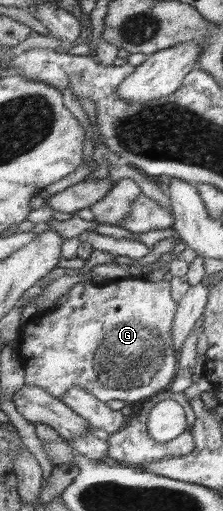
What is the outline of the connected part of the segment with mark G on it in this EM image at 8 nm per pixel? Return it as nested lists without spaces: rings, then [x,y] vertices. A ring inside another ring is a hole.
[[[141,277],[120,278],[106,284],[81,281],[67,293],[67,301],[59,308],[37,313],[21,328],[16,351],[25,367],[25,381],[42,387],[49,395],[61,399],[72,389],[82,387],[99,401],[120,399],[126,403],[141,401],[167,391],[179,371],[179,352],[174,345],[174,319],[178,305],[173,299],[170,283],[151,283]]]

